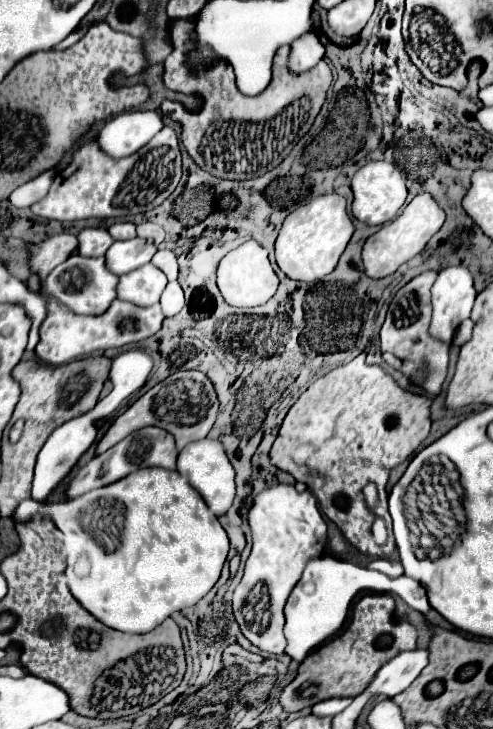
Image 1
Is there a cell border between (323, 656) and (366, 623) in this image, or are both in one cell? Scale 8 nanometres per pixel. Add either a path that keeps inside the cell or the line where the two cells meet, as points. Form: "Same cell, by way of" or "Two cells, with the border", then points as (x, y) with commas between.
Same cell, by way of (348, 644)

